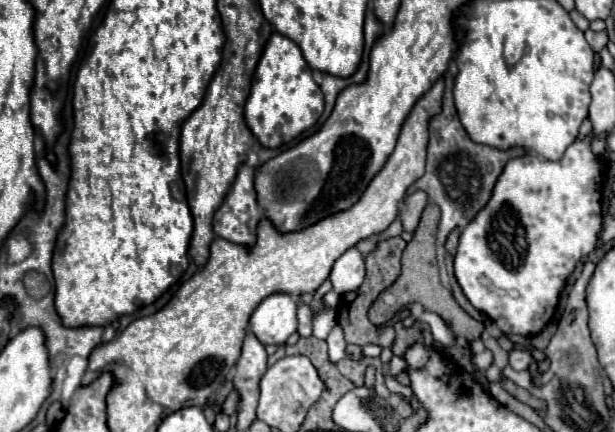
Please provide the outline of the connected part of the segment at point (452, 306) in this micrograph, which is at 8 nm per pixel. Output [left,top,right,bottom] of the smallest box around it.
[369,204,483,340]

